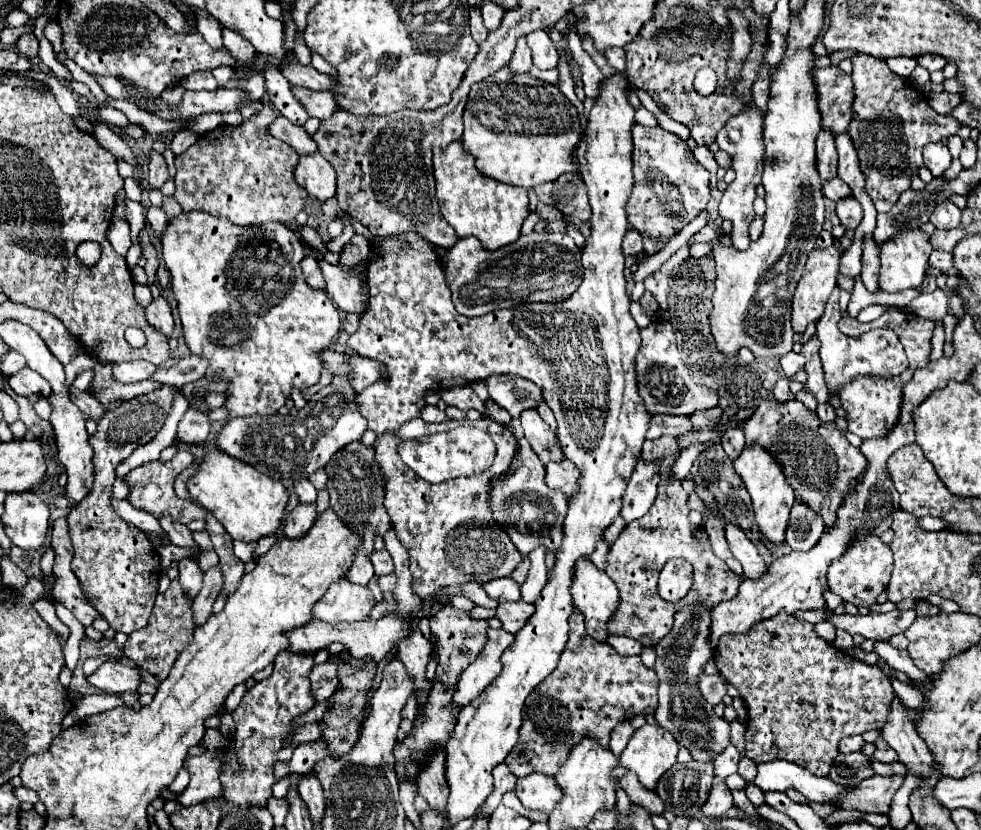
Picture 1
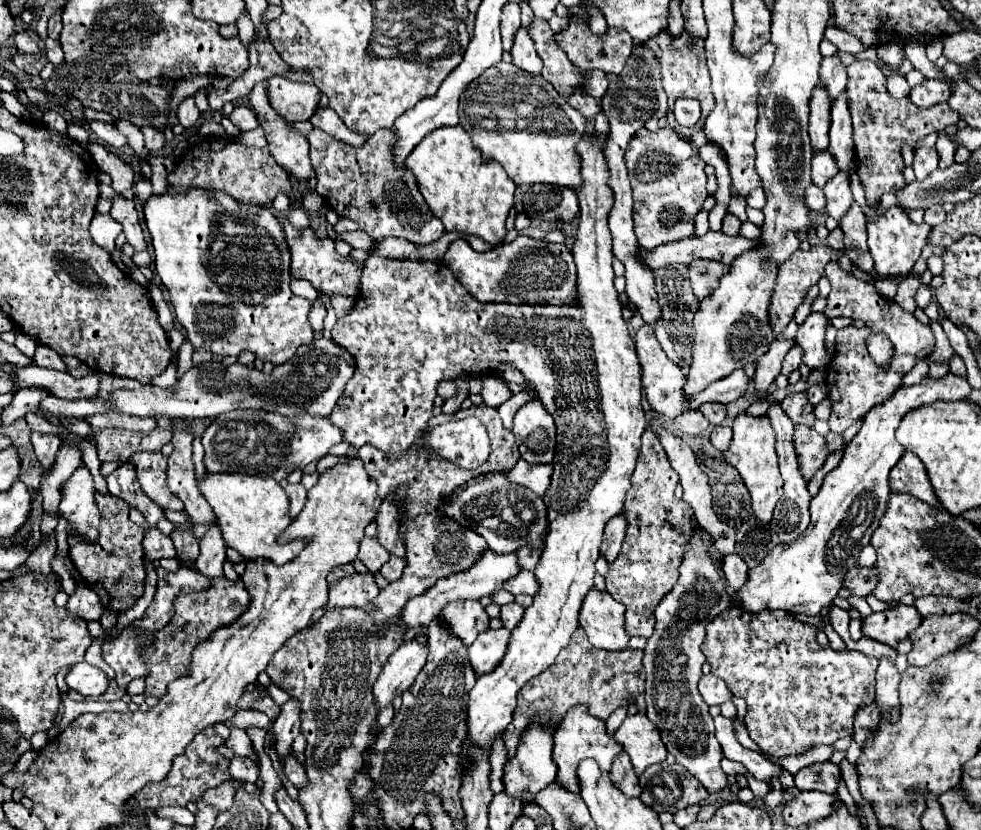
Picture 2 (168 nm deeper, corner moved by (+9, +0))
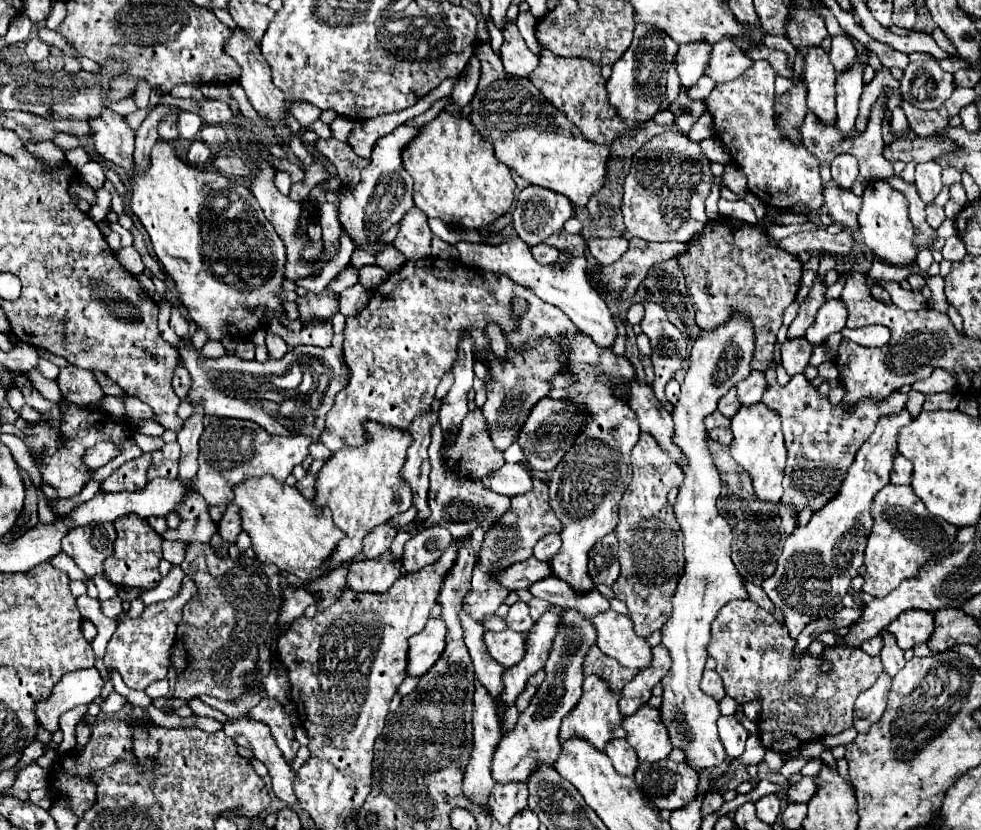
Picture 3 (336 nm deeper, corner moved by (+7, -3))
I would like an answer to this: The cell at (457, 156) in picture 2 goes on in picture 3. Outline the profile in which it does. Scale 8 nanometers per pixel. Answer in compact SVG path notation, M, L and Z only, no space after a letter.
M440 112L432 122L422 126L420 132L406 144L406 148L402 150L402 164L404 170L414 178L416 206L428 218L440 218L446 224L478 230L504 216L512 206L516 184L510 176L510 168L494 156L494 146L486 142L486 138L464 116L448 116Z

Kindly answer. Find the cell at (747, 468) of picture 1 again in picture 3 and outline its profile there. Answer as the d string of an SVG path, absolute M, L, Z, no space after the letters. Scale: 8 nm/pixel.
M766 404L742 406L738 414L732 418L732 432L734 440L730 444L730 454L752 476L756 496L764 502L778 504L782 494L782 478L786 464L786 448L780 428L780 416L774 410L770 410Z

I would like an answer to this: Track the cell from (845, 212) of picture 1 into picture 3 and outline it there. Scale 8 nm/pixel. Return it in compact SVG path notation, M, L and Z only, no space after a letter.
M840 154L832 160L832 178L840 182L840 186L850 188L858 176L858 160L850 154Z

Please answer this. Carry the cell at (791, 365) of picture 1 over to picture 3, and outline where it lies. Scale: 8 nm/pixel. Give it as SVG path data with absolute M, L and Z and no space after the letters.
M800 336L800 338L790 338L782 344L782 366L790 376L800 374L806 370L808 360L812 356L812 344Z

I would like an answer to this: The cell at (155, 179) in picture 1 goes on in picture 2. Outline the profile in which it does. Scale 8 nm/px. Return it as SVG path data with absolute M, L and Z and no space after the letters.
M146 125L146 127L142 127L142 133L144 133L146 151L148 151L150 155L154 155L156 151L160 151L160 149L162 149L162 145L164 145L164 137L162 137L162 133L160 133L158 129L154 129L154 127Z

